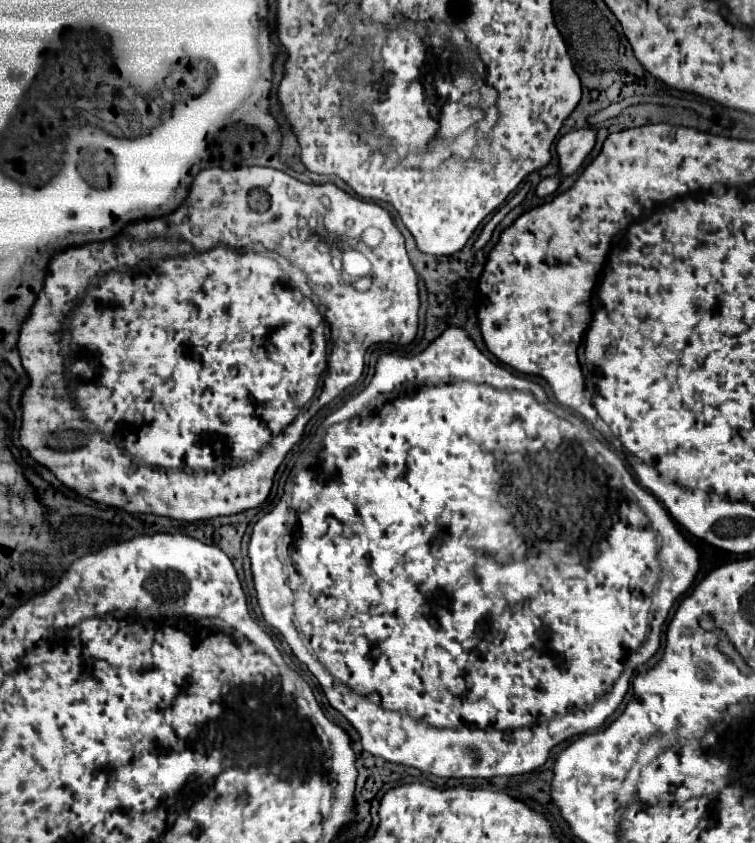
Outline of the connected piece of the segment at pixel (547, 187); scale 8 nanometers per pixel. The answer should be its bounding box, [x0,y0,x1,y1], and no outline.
[536,174,562,198]

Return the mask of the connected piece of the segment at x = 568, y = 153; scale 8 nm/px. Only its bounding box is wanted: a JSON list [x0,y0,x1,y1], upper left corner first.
[556,128,596,176]

